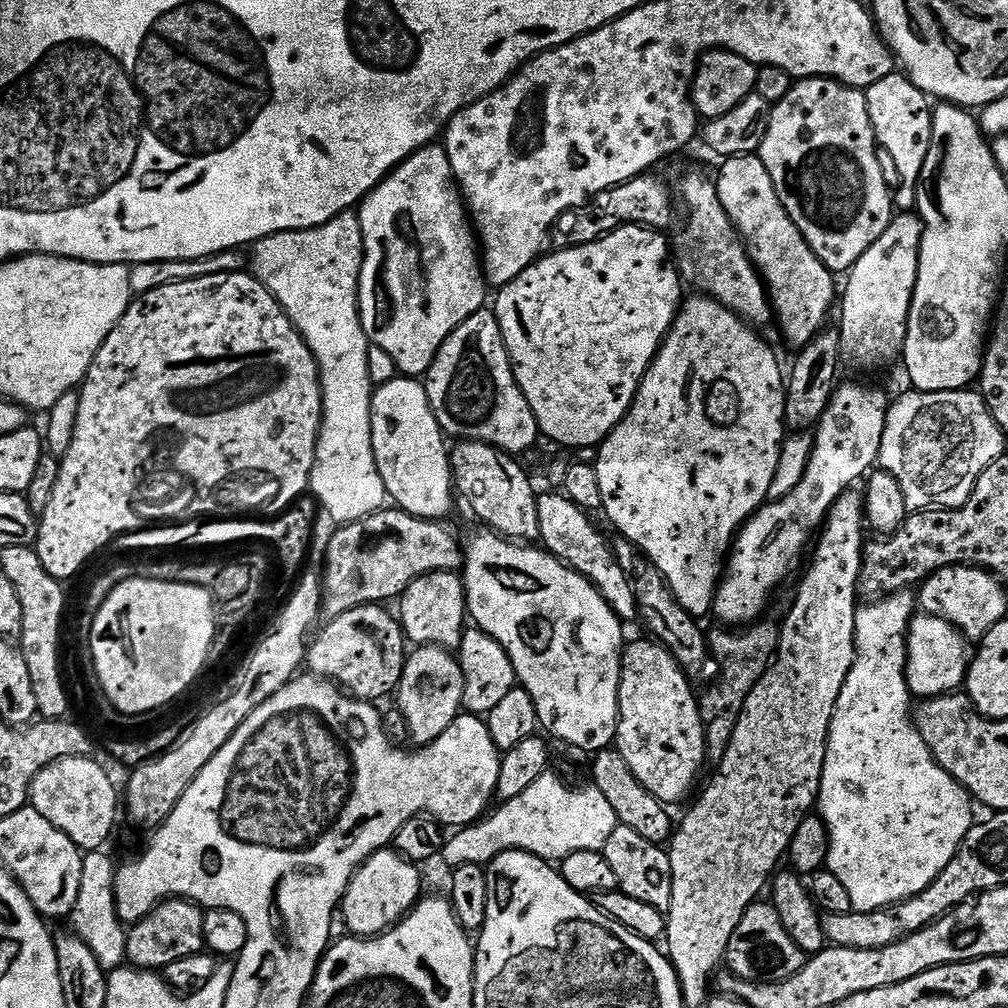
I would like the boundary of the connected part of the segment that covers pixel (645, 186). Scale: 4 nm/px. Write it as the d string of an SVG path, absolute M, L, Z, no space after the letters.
M652 174L635 176L625 184L608 188L593 196L591 201L581 208L573 208L554 222L550 233L550 244L553 249L577 248L607 236L615 228L626 224L638 224L653 230L664 230L672 220L668 209L668 192L652 177Z

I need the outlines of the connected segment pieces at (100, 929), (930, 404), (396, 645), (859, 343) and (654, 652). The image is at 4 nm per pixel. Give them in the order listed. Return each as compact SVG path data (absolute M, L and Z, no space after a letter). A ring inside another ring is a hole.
M85 851L82 862L82 886L78 890L78 902L74 902L70 917L71 931L94 952L94 958L106 970L119 968L127 961L126 925L118 918L114 882L116 881L117 861L107 856L107 851Z
M908 390L905 396L891 401L887 413L878 464L898 478L909 510L961 508L982 470L1005 455L1006 433L994 422L979 391Z
M363 604L346 614L331 617L328 625L315 633L307 649L307 671L319 679L335 682L358 700L380 702L383 696L391 697L399 689L404 673L406 637L399 619L384 608L387 607L380 604Z
M897 215L882 234L882 238L878 238L878 242L874 242L874 246L870 246L870 250L866 250L866 254L862 254L862 258L858 258L856 265L847 273L848 285L842 288L842 299L838 304L840 354L847 363L849 360L856 368L884 368L901 359L908 333L912 291L918 278L921 231L922 225L915 215Z
M655 639L636 640L627 645L622 658L620 671L620 689L618 690L618 706L620 720L616 723L616 751L626 758L630 770L665 806L673 806L679 800L684 800L692 792L696 779L700 776L700 767L706 764L706 749L704 746L704 723L700 718L700 706L697 693L692 693L689 677L680 663L669 654Z

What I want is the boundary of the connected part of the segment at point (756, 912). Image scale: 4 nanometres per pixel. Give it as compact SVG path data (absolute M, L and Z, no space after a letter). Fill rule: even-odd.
M757 902L746 910L742 922L738 922L738 930L734 930L730 938L726 968L733 976L754 984L773 984L786 978L794 978L794 974L802 970L805 959L805 952L794 946L794 938L786 934L782 918L778 918L771 903Z

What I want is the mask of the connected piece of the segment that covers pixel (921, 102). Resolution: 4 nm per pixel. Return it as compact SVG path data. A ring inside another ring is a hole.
M893 74L874 82L866 89L866 95L868 113L877 145L887 159L888 156L892 159L892 168L896 171L897 178L900 179L900 189L897 187L894 192L895 207L900 210L915 209L916 186L920 183L926 154L930 154L934 111L930 97L918 86L912 84L904 74Z

